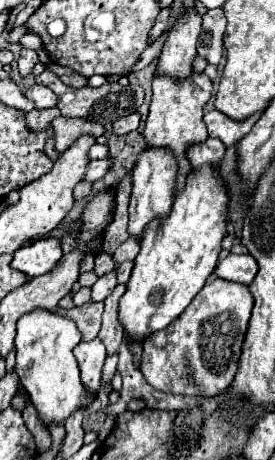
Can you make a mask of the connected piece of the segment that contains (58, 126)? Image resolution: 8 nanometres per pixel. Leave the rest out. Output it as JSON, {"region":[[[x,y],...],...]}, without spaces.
{"region":[[[58,116],[56,120],[52,120],[52,130],[54,130],[54,140],[56,140],[56,152],[62,154],[64,150],[68,150],[80,136],[102,136],[104,128],[96,122],[88,122],[88,120],[80,120],[80,118],[66,118],[66,116]]]}

